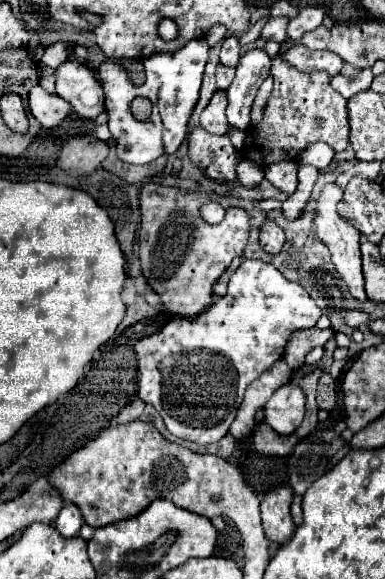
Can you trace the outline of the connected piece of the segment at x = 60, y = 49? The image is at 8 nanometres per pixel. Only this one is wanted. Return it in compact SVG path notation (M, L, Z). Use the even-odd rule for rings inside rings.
M54 43L50 47L44 47L42 63L46 63L50 69L58 69L58 65L64 63L68 57L70 57L68 47L64 43Z

